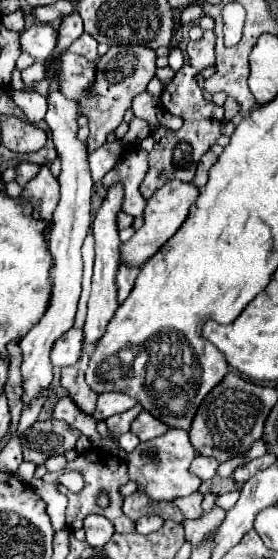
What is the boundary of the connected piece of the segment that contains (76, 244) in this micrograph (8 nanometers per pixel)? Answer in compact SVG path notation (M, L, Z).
M47 67L47 81L49 81L49 109L45 115L45 121L53 133L55 149L61 157L61 199L53 213L53 229L49 233L49 253L53 267L49 271L51 279L51 297L47 311L39 319L39 323L21 339L21 351L23 351L23 367L21 375L25 379L25 407L39 395L41 389L49 387L53 379L53 365L49 361L49 351L53 339L59 339L61 333L65 333L69 327L73 327L75 313L77 313L77 301L81 295L81 273L83 273L83 261L81 261L81 245L91 225L91 175L89 175L89 157L85 151L85 145L75 137L77 135L77 119L79 119L79 105L77 101L67 99L59 91L59 79L57 69Z

